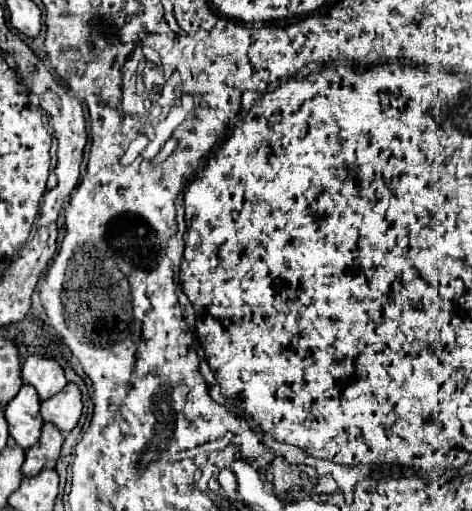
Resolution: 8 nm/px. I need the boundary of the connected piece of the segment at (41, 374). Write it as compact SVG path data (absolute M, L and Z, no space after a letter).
M29 356L25 360L21 378L37 390L41 402L59 394L67 384L61 366L55 360L41 358L41 356Z

